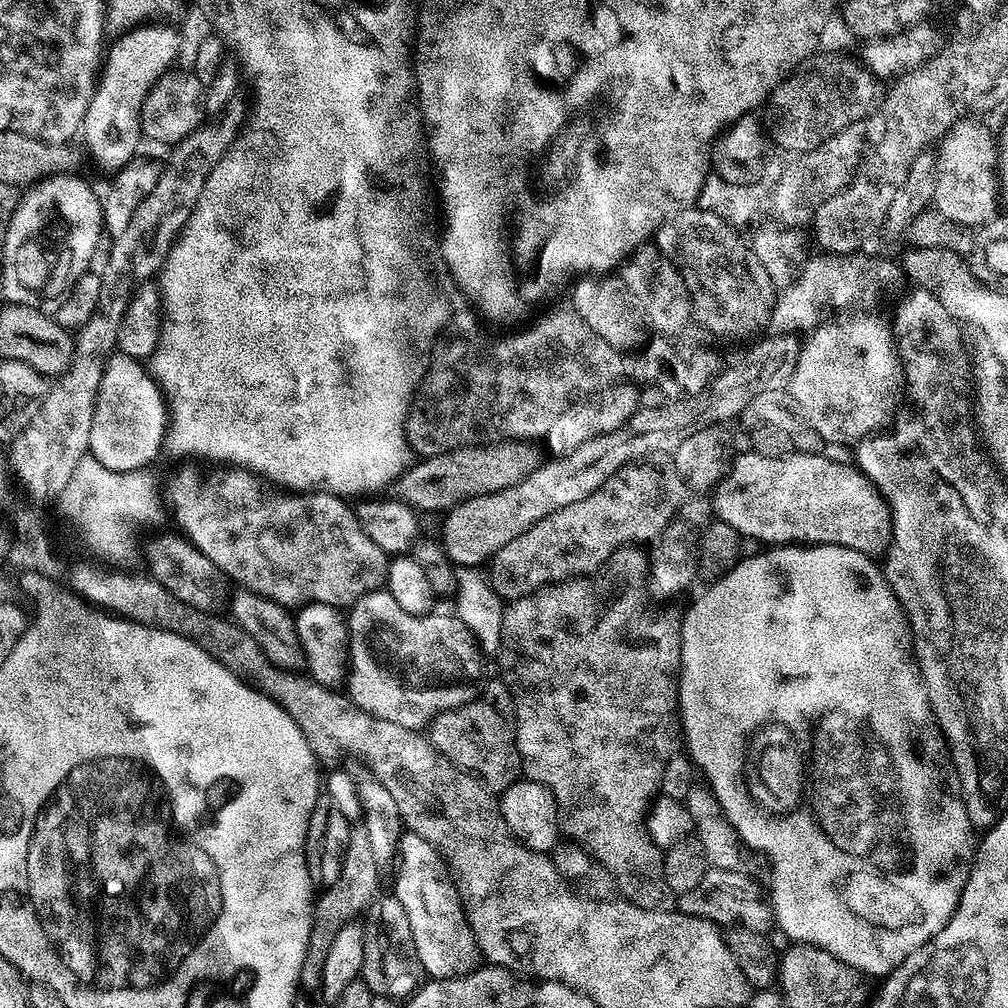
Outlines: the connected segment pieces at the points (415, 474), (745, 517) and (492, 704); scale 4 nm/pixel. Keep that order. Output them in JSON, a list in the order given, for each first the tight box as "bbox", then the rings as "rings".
[{"bbox":[397,440,542,511],"rings":[[[502,440],[498,444],[460,445],[452,451],[425,457],[398,477],[397,495],[417,511],[445,511],[461,500],[506,490],[540,467],[542,458],[533,444],[527,440]]]},{"bbox":[710,450,892,554],"rings":[[[745,450],[733,464],[731,461],[727,465],[711,493],[710,503],[715,519],[729,524],[741,537],[761,540],[764,546],[833,544],[865,554],[883,553],[892,534],[892,517],[884,497],[869,484],[863,472],[852,466],[847,468],[824,455],[793,450],[781,456],[767,456]]]},{"bbox":[426,678,522,794],"rings":[[[500,678],[486,684],[479,695],[467,704],[441,712],[435,717],[427,729],[426,736],[447,760],[454,762],[465,772],[471,772],[489,792],[499,794],[517,780],[522,769],[520,756],[516,752],[512,692]]]}]

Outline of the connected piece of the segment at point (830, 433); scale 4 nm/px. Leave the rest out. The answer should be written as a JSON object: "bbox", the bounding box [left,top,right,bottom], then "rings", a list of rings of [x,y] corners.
{"bbox":[790,314,902,444],"rings":[[[856,314],[853,320],[844,320],[841,324],[836,324],[837,322],[824,322],[819,325],[807,337],[809,340],[805,339],[803,341],[800,356],[796,359],[795,366],[792,367],[790,373],[790,399],[798,409],[801,416],[811,428],[813,428],[816,433],[821,436],[825,441],[833,440],[836,444],[844,444],[847,440],[852,440],[851,442],[858,442],[862,440],[865,436],[871,436],[883,429],[885,425],[889,423],[890,417],[894,412],[894,405],[898,400],[898,393],[902,388],[902,373],[900,371],[900,357],[896,354],[896,345],[894,343],[894,337],[890,331],[889,325],[884,324],[880,320],[875,320],[872,316],[860,316],[864,314]]]}

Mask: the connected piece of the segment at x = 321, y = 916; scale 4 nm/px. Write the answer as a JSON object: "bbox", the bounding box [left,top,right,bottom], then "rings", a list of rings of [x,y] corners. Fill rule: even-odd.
{"bbox":[300,826,382,990],"rings":[[[353,826],[350,830],[346,854],[338,878],[330,886],[325,887],[325,892],[321,896],[319,893],[314,900],[308,956],[304,959],[304,973],[300,976],[300,983],[305,989],[307,987],[312,990],[319,989],[326,953],[329,952],[330,946],[334,946],[334,938],[338,938],[338,930],[342,930],[342,926],[346,926],[346,922],[357,919],[376,899],[381,891],[380,874],[382,874],[382,868],[374,860],[373,848],[370,846],[367,830],[363,826]]]}

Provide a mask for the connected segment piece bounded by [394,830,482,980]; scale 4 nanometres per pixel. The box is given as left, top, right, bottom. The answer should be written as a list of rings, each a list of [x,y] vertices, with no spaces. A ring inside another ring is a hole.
[[[408,830],[400,838],[399,862],[400,869],[396,872],[394,894],[398,902],[402,902],[402,910],[406,910],[406,918],[410,918],[410,930],[414,934],[414,950],[420,959],[423,975],[433,980],[445,980],[455,976],[465,976],[467,972],[473,971],[482,960],[480,948],[468,925],[456,883],[453,882],[452,873],[444,863],[444,857],[426,842],[426,838]]]

